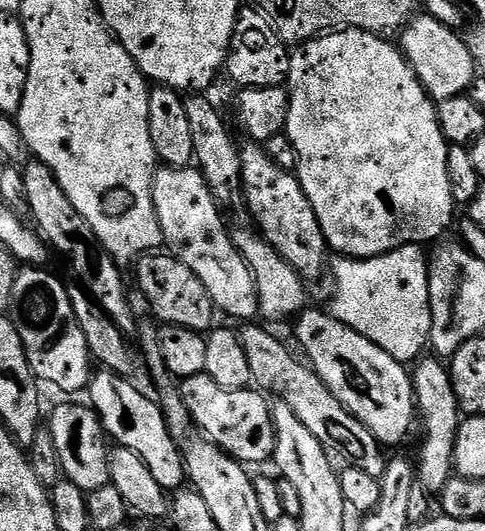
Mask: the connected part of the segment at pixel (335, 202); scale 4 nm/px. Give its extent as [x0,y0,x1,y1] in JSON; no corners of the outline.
[286,28,456,260]

